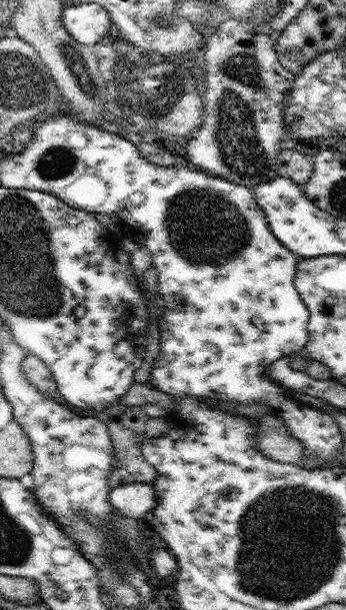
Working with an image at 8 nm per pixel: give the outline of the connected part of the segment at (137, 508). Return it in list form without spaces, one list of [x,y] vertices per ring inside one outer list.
[[[133,482],[111,489],[109,501],[118,513],[141,522],[149,518],[150,512],[159,503],[155,488],[143,482]]]

